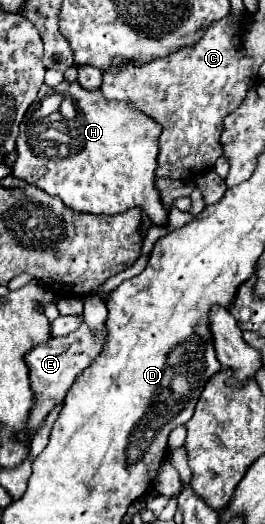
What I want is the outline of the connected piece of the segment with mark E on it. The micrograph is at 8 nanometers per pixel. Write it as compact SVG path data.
M82 322L80 328L74 330L72 334L62 336L62 338L50 338L48 342L38 344L36 348L32 348L24 356L24 360L28 364L28 370L30 370L30 386L32 386L32 392L34 392L34 406L28 414L28 432L32 436L44 426L44 420L50 414L50 410L56 404L64 402L64 396L68 394L68 390L76 382L76 378L94 362L96 356L100 356L100 352L104 350L106 338L108 338L106 326L102 326L100 330L90 330Z

